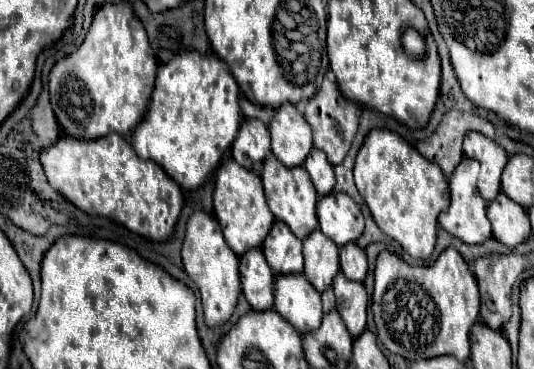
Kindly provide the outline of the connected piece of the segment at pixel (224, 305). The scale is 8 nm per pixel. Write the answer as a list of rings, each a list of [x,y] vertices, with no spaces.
[[[197,211],[189,217],[181,257],[183,257],[183,267],[185,267],[187,275],[193,279],[193,283],[197,285],[197,289],[201,293],[205,323],[209,327],[219,327],[219,325],[227,323],[235,311],[235,305],[237,305],[237,299],[241,293],[239,259],[225,243],[221,227],[213,215]]]

